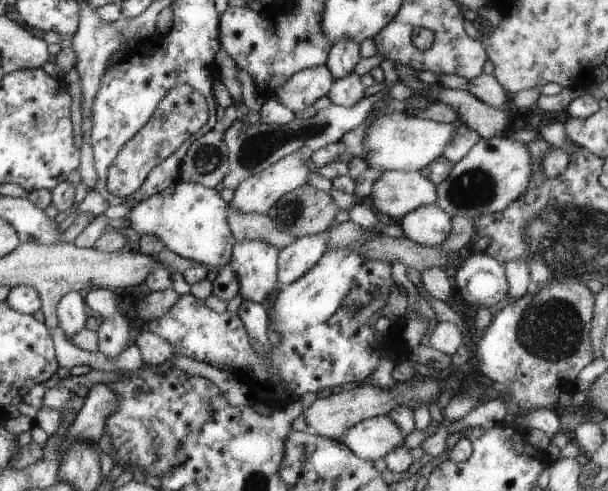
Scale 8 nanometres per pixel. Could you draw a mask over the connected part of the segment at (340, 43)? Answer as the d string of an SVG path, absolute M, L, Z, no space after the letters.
M341 38L330 47L325 64L333 78L339 79L354 72L360 59L360 45L352 39Z

